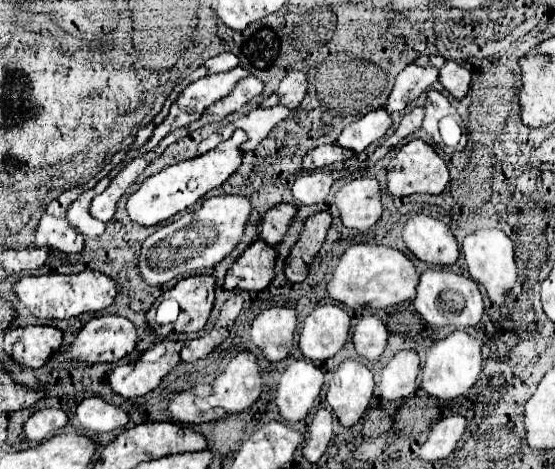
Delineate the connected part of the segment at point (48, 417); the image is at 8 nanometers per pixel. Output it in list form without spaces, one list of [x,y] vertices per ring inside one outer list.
[[[40,409],[24,425],[24,433],[30,441],[42,443],[56,435],[68,423],[68,417],[62,409]]]

